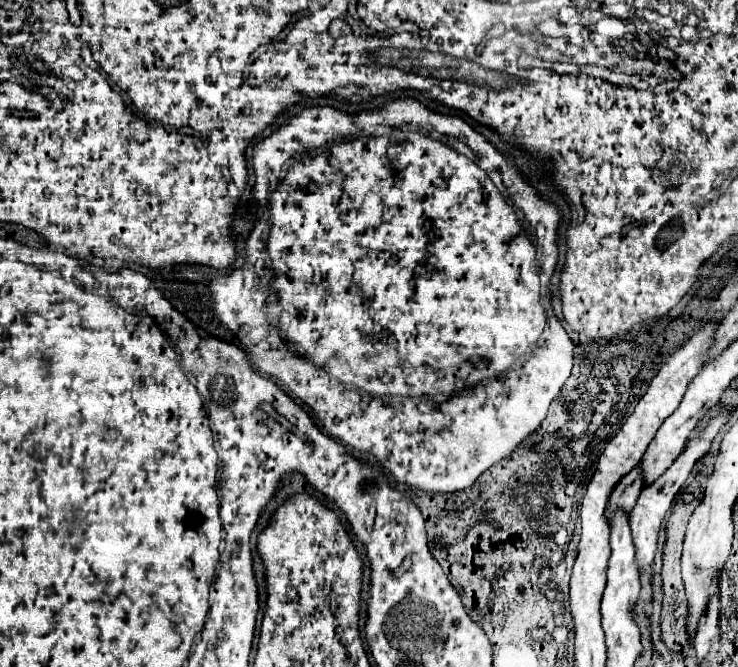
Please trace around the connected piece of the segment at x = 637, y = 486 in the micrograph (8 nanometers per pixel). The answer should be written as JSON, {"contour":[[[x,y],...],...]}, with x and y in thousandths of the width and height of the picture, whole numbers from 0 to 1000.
{"contour":[[[860,700],[828,736],[828,745],[825,745],[825,754],[820,763],[820,778],[828,781],[828,775],[836,769],[836,763],[844,766],[847,772],[852,772],[866,748],[869,733],[871,733],[871,712],[869,712],[869,703]]]}

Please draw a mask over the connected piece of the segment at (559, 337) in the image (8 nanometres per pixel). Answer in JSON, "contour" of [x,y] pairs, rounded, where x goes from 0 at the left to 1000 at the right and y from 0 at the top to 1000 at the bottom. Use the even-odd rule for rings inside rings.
{"contour":[[[546,145],[546,148],[533,148],[533,151],[524,151],[524,154],[522,154],[522,157],[514,157],[514,160],[511,160],[511,163],[495,163],[495,166],[486,166],[486,169],[470,169],[470,166],[459,166],[459,163],[454,163],[454,160],[446,160],[446,157],[440,157],[440,160],[416,160],[416,163],[411,163],[411,166],[408,166],[408,169],[405,169],[405,172],[400,172],[400,175],[394,175],[394,181],[392,181],[392,184],[386,184],[386,187],[381,187],[381,190],[378,190],[378,193],[375,193],[375,196],[373,196],[373,199],[367,199],[367,202],[364,202],[364,205],[359,205],[359,208],[354,208],[354,211],[351,211],[351,214],[348,214],[348,217],[346,217],[346,220],[343,220],[343,238],[340,238],[340,244],[341,244],[341,250],[343,250],[343,256],[346,256],[346,277],[344,277],[344,282],[343,282],[343,285],[344,285],[344,294],[346,294],[346,297],[347,297],[347,298],[348,298],[348,301],[350,301],[350,303],[351,303],[351,306],[352,306],[352,309],[355,309],[355,316],[356,316],[356,318],[355,318],[355,319],[356,319],[356,324],[359,324],[359,322],[360,322],[360,324],[362,324],[362,322],[364,322],[364,328],[362,328],[362,334],[346,334],[346,340],[343,340],[343,349],[340,349],[340,352],[337,352],[337,355],[335,355],[335,361],[332,361],[332,394],[329,394],[329,397],[327,397],[327,400],[321,400],[321,403],[308,403],[308,406],[289,406],[289,409],[286,409],[286,412],[283,412],[283,424],[280,424],[280,433],[283,433],[283,436],[286,436],[286,451],[289,451],[289,463],[291,463],[291,472],[294,472],[294,478],[297,478],[297,481],[299,481],[299,484],[302,484],[302,490],[308,490],[308,493],[310,493],[310,496],[316,496],[316,499],[321,499],[321,502],[324,502],[324,508],[327,508],[327,517],[329,517],[329,520],[332,520],[332,523],[335,523],[335,526],[337,526],[337,532],[343,532],[343,535],[340,535],[340,541],[343,541],[343,547],[346,547],[346,550],[351,550],[351,556],[356,556],[356,559],[364,559],[364,562],[370,562],[370,565],[375,565],[375,568],[381,568],[381,574],[386,574],[386,577],[389,577],[389,580],[392,580],[392,583],[394,583],[394,586],[397,586],[397,589],[400,589],[400,592],[402,592],[402,595],[405,595],[405,598],[411,598],[411,601],[413,601],[413,604],[416,604],[416,607],[419,607],[419,610],[421,610],[421,613],[424,613],[424,616],[427,616],[427,622],[430,622],[430,625],[432,625],[432,628],[435,628],[435,634],[438,634],[438,640],[440,640],[440,643],[443,643],[443,649],[449,649],[449,652],[451,652],[451,655],[457,655],[457,658],[459,658],[459,661],[465,661],[465,664],[467,664],[467,667],[473,667],[473,670],[476,670],[476,673],[481,673],[481,676],[486,676],[486,679],[495,679],[495,682],[497,682],[497,679],[500,679],[500,682],[505,682],[505,688],[511,688],[511,694],[516,694],[516,697],[519,697],[519,700],[522,700],[522,703],[524,703],[524,706],[527,706],[527,709],[530,709],[530,712],[533,712],[533,718],[535,718],[535,721],[538,721],[538,724],[549,724],[549,727],[554,727],[554,730],[562,730],[562,733],[570,733],[570,736],[576,736],[576,739],[598,739],[598,742],[611,742],[611,739],[619,739],[619,736],[627,736],[627,733],[633,733],[633,730],[638,730],[638,727],[641,727],[641,724],[644,724],[644,721],[646,721],[646,715],[649,715],[649,712],[652,712],[652,709],[657,709],[657,706],[660,706],[660,703],[663,703],[663,700],[668,700],[668,697],[673,697],[673,694],[676,694],[676,691],[679,691],[679,688],[684,688],[684,685],[690,685],[690,682],[692,682],[692,679],[695,679],[695,676],[698,676],[698,673],[701,673],[701,670],[703,670],[703,667],[706,667],[706,661],[711,661],[711,658],[714,658],[714,655],[717,655],[717,652],[720,652],[720,649],[725,649],[725,646],[728,646],[728,640],[730,640],[730,637],[733,637],[733,631],[736,631],[736,628],[738,628],[738,625],[741,625],[741,613],[744,613],[744,607],[747,607],[747,601],[749,601],[749,598],[752,598],[752,595],[755,595],[755,592],[757,592],[757,586],[760,586],[760,580],[763,580],[763,574],[766,574],[766,571],[768,571],[768,568],[771,568],[771,565],[774,565],[774,553],[776,553],[776,544],[779,544],[779,514],[776,514],[776,508],[774,508],[774,505],[771,505],[771,502],[768,502],[768,496],[766,496],[766,493],[763,493],[763,487],[760,487],[760,481],[757,481],[757,478],[755,478],[755,475],[752,475],[752,469],[749,469],[749,457],[747,457],[747,433],[744,433],[744,430],[747,430],[747,415],[749,415],[749,406],[752,406],[752,397],[755,397],[755,385],[757,385],[757,367],[755,367],[755,358],[757,358],[757,355],[755,355],[755,343],[757,343],[757,337],[760,337],[760,316],[757,316],[757,310],[755,310],[755,307],[752,307],[752,304],[749,304],[749,301],[744,301],[744,298],[736,298],[736,295],[733,295],[733,289],[730,289],[730,286],[728,286],[728,283],[725,283],[725,280],[722,280],[722,277],[720,277],[720,274],[714,274],[714,265],[711,265],[711,262],[709,262],[709,259],[706,259],[706,256],[703,256],[703,253],[701,253],[701,250],[698,250],[698,247],[695,247],[695,244],[692,244],[692,247],[690,247],[690,241],[687,241],[687,235],[684,235],[684,232],[682,232],[682,229],[679,229],[679,226],[673,226],[673,223],[671,223],[671,217],[665,217],[665,214],[663,214],[663,211],[660,211],[660,208],[657,208],[657,205],[654,205],[654,202],[652,202],[652,199],[646,199],[646,196],[644,196],[644,193],[641,193],[641,190],[638,190],[638,187],[636,187],[636,184],[633,184],[633,181],[630,181],[630,178],[627,178],[627,175],[622,175],[622,172],[600,172],[600,169],[589,169],[589,166],[584,166],[584,163],[579,163],[579,160],[576,160],[576,157],[573,157],[573,154],[570,154],[570,151],[565,151],[565,148],[560,148],[560,145]],[[511,184],[519,184],[519,187],[535,187],[535,190],[546,190],[546,193],[538,193],[538,196],[535,196],[535,199],[533,199],[533,202],[522,202],[522,205],[486,205],[486,202],[505,202],[505,199],[508,199],[508,193],[505,193],[505,190],[508,190],[508,187],[511,187]],[[584,193],[589,193],[589,196],[592,196],[592,199],[603,199],[603,202],[608,202],[608,205],[622,205],[622,208],[627,208],[627,211],[630,211],[630,214],[633,214],[633,217],[636,217],[636,220],[638,220],[638,223],[641,223],[641,226],[644,226],[644,232],[646,232],[646,235],[649,235],[649,247],[663,247],[663,256],[676,256],[676,259],[679,259],[679,265],[682,265],[682,274],[684,274],[684,283],[687,283],[687,292],[690,292],[690,301],[692,301],[692,304],[695,304],[695,307],[698,307],[698,310],[703,310],[703,313],[706,313],[706,316],[709,316],[709,319],[711,319],[711,322],[714,322],[714,331],[717,331],[717,334],[720,334],[720,337],[722,337],[722,343],[725,343],[725,355],[728,355],[728,367],[730,367],[730,373],[733,373],[733,388],[730,388],[730,391],[733,391],[733,403],[730,403],[730,391],[728,391],[728,370],[725,370],[725,364],[722,364],[722,358],[720,358],[720,352],[717,352],[717,346],[714,346],[714,343],[711,343],[711,331],[709,331],[709,328],[706,328],[706,325],[703,325],[703,322],[701,322],[701,316],[698,316],[698,310],[695,310],[695,307],[692,307],[692,304],[687,304],[687,298],[684,298],[684,295],[682,295],[682,292],[679,292],[679,286],[676,286],[676,283],[673,283],[673,280],[671,280],[671,274],[668,274],[668,271],[665,271],[665,265],[663,265],[663,262],[660,262],[660,256],[654,256],[654,253],[652,253],[652,250],[649,250],[649,247],[646,247],[646,244],[644,244],[644,241],[641,241],[641,238],[636,238],[636,235],[630,235],[630,232],[622,232],[622,229],[619,229],[619,226],[617,226],[617,223],[614,223],[614,220],[611,220],[611,217],[606,217],[606,214],[600,214],[600,211],[595,211],[595,208],[589,208],[589,205],[587,205],[587,202],[584,202],[584,199],[573,199],[573,196],[584,196]],[[419,223],[430,223],[430,226],[438,226],[438,223],[440,223],[440,226],[438,226],[438,229],[430,229],[430,232],[413,232],[413,235],[405,235],[405,238],[400,238],[400,241],[397,241],[397,247],[394,247],[394,250],[392,250],[392,253],[389,253],[389,247],[392,247],[392,244],[394,244],[394,238],[397,238],[397,235],[402,235],[402,229],[408,229],[408,226],[419,226]],[[386,253],[389,253],[389,259],[386,259],[386,265],[383,265],[383,268],[381,268],[381,271],[378,271],[378,274],[375,274],[375,280],[373,280],[373,286],[370,286],[370,289],[367,289],[367,298],[364,298],[364,292],[362,292],[362,283],[364,283],[364,277],[370,277],[370,274],[373,274],[373,271],[375,271],[375,268],[378,268],[378,265],[381,265],[381,259],[383,259],[383,256],[386,256]],[[375,451],[378,451],[378,454],[381,454],[381,469],[378,469],[378,478],[375,478],[375,490],[378,490],[378,493],[381,493],[381,499],[383,499],[383,502],[386,502],[386,508],[389,508],[389,511],[392,511],[392,514],[389,514],[389,511],[386,511],[386,508],[383,508],[383,505],[381,505],[381,499],[378,499],[378,493],[373,493],[373,490],[370,490],[370,475],[373,475],[373,472],[375,472],[375,463],[378,463],[378,454],[375,454]],[[444,559],[449,559],[449,562],[451,562],[451,565],[457,565],[457,568],[459,568],[459,571],[462,571],[462,574],[467,574],[467,577],[478,577],[478,580],[481,580],[481,583],[484,583],[484,586],[489,586],[489,589],[497,589],[497,592],[503,592],[503,595],[495,595],[495,592],[484,592],[484,589],[478,589],[478,588],[482,588],[482,585],[473,585],[473,583],[470,583],[470,580],[465,580],[465,577],[457,577],[457,571],[451,571],[451,565],[449,565],[449,564],[447,564],[447,562],[446,562],[446,561],[444,561]]]}

